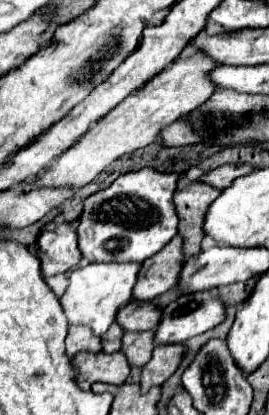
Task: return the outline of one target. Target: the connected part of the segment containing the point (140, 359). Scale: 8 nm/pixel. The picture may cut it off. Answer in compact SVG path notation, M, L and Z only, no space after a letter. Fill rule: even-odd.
M126 332L122 338L122 352L130 366L144 366L154 350L154 332Z

